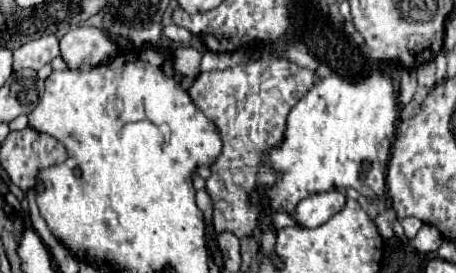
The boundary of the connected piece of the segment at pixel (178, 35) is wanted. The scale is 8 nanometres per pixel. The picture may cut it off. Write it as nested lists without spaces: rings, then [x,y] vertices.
[[[169,24],[169,26],[163,26],[163,36],[173,40],[173,42],[183,42],[183,44],[189,44],[189,40],[193,38],[191,32],[187,32],[185,28],[179,28],[175,24]]]

